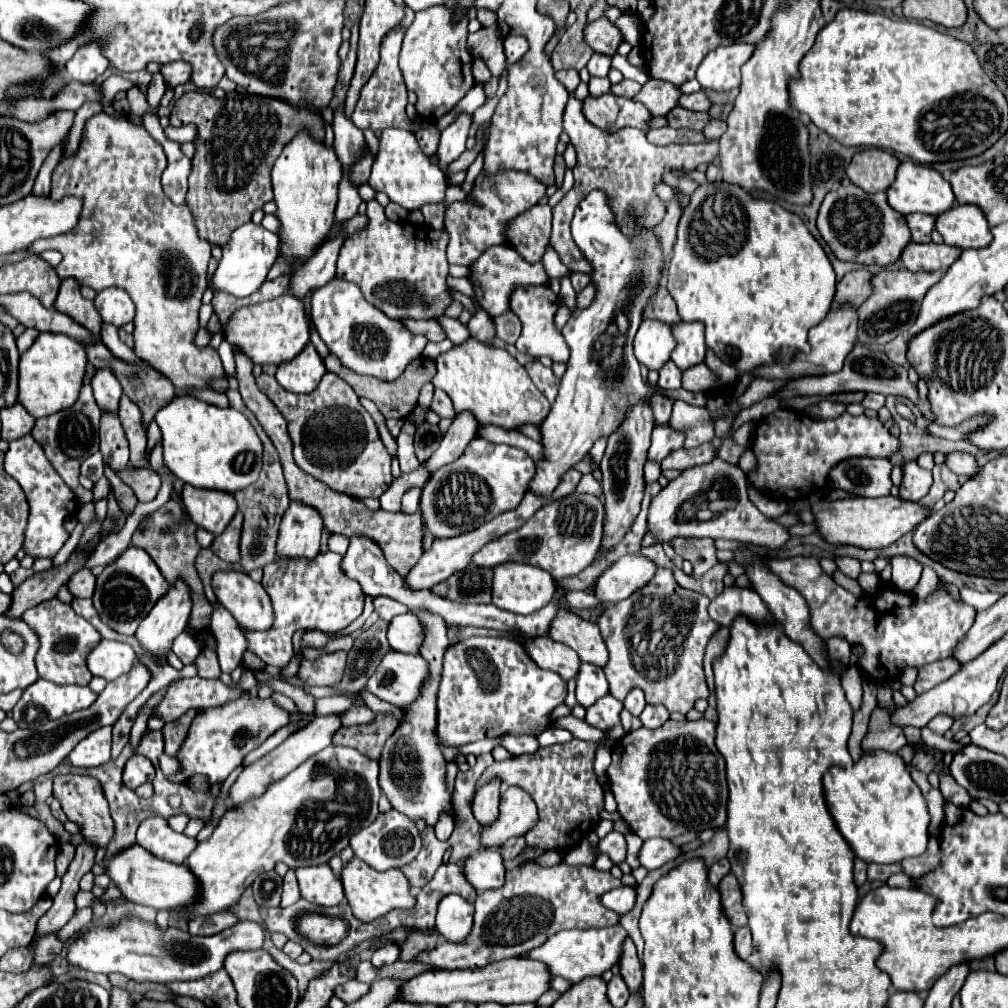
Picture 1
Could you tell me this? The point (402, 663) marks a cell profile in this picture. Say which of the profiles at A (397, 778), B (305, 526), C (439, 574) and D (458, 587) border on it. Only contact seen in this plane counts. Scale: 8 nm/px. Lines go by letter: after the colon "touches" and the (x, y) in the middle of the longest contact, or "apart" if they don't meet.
A: touches (424, 684)
B: apart
C: apart
D: apart

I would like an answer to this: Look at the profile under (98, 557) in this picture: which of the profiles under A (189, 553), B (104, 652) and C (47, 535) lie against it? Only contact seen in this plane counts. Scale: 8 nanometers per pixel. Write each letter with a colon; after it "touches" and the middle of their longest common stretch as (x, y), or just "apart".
A: touches (145, 517)
B: apart
C: apart

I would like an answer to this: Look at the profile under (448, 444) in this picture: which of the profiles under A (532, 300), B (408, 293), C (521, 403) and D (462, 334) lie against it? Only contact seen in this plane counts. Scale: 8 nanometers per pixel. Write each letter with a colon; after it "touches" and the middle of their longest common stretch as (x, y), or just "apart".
A: apart
B: apart
C: touches (472, 413)
D: apart

